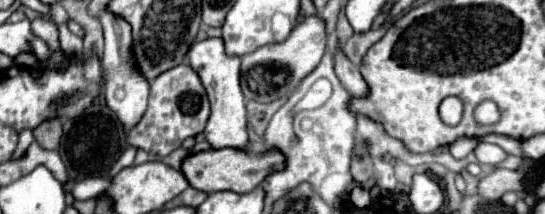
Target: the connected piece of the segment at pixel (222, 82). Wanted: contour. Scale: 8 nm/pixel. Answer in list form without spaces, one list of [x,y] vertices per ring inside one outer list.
[[[205,38],[205,40],[193,42],[193,48],[189,48],[187,52],[187,60],[189,60],[189,66],[199,74],[211,102],[211,116],[203,130],[211,148],[247,148],[249,144],[247,110],[245,110],[245,96],[239,86],[241,58],[227,56],[225,50],[221,48],[221,42],[217,42],[217,38]]]

